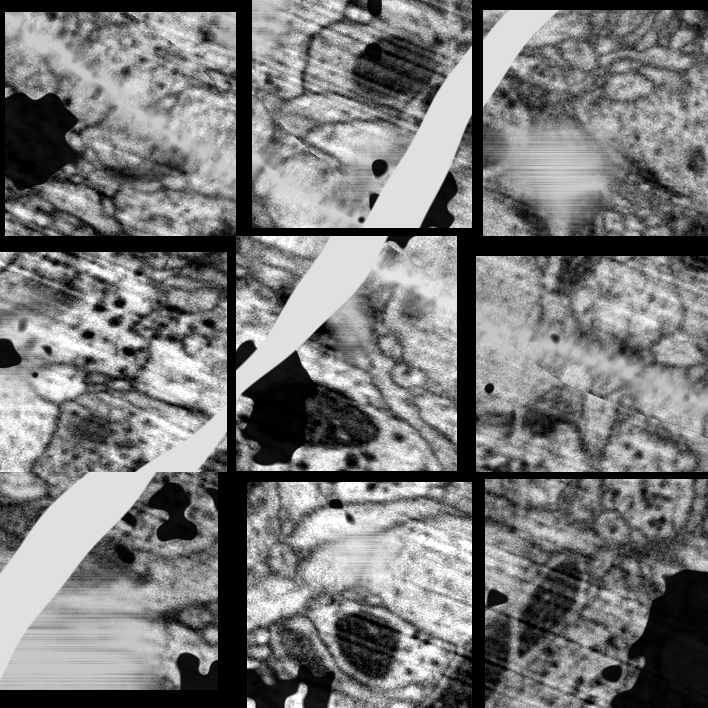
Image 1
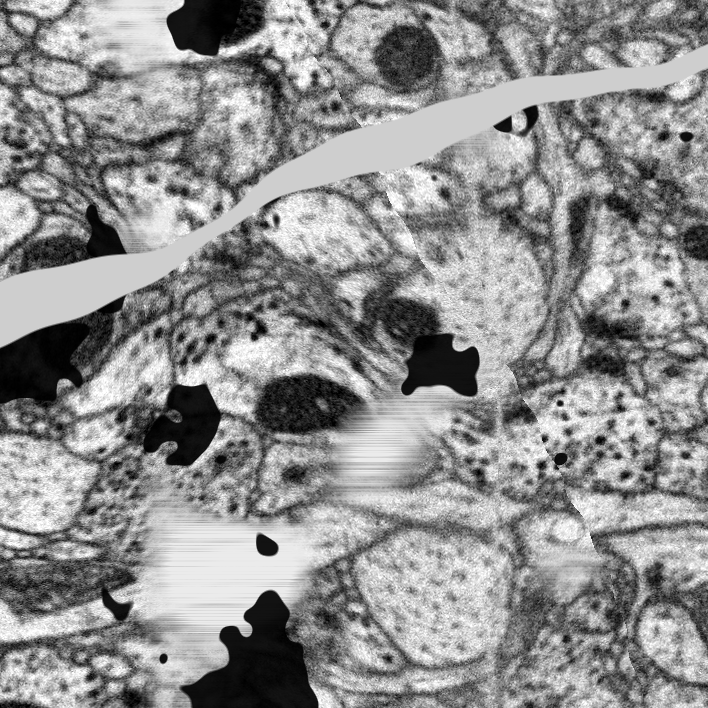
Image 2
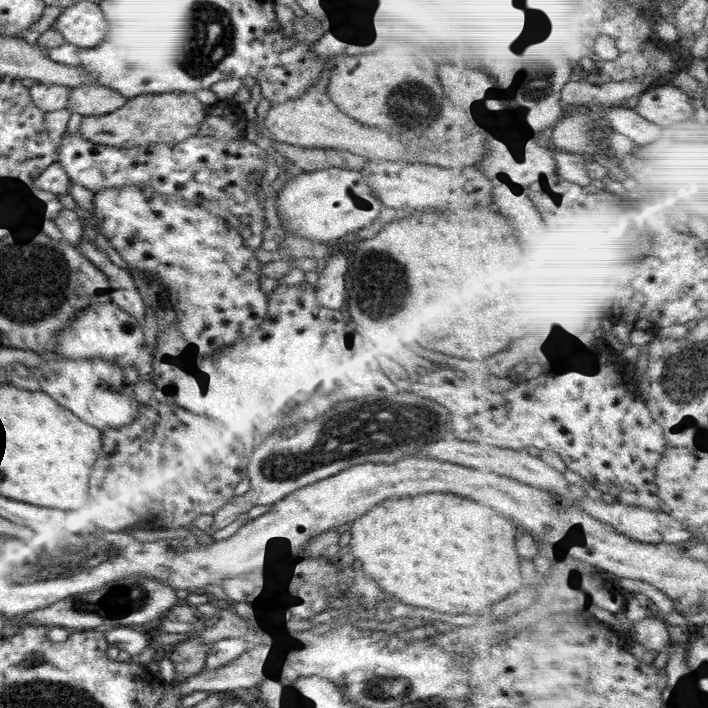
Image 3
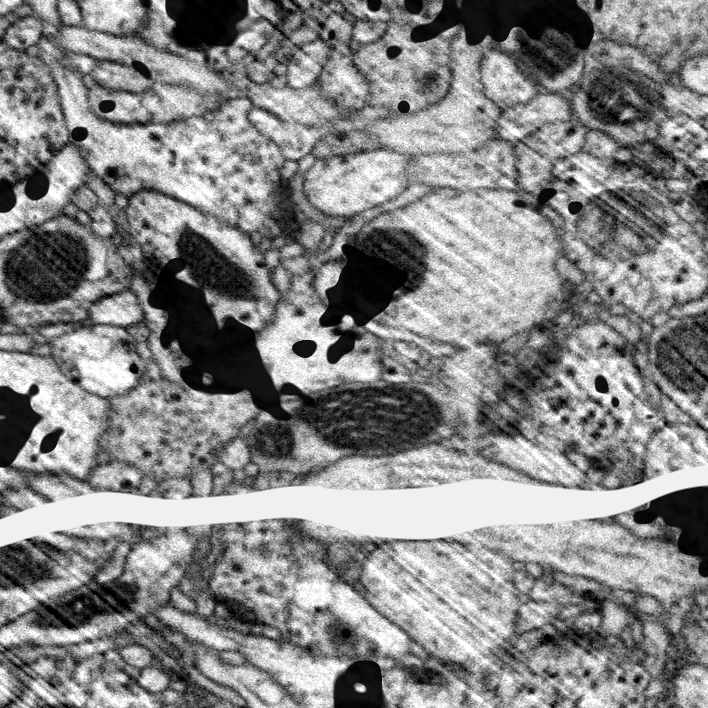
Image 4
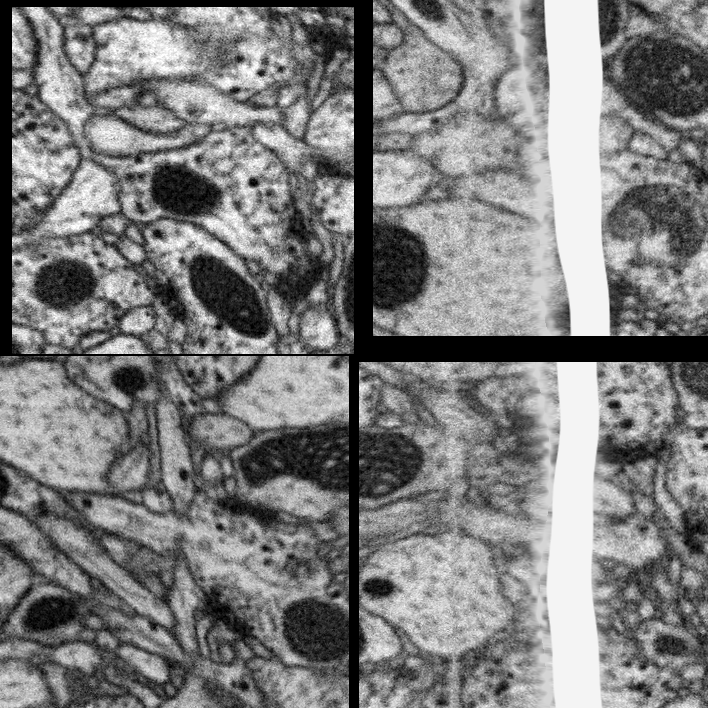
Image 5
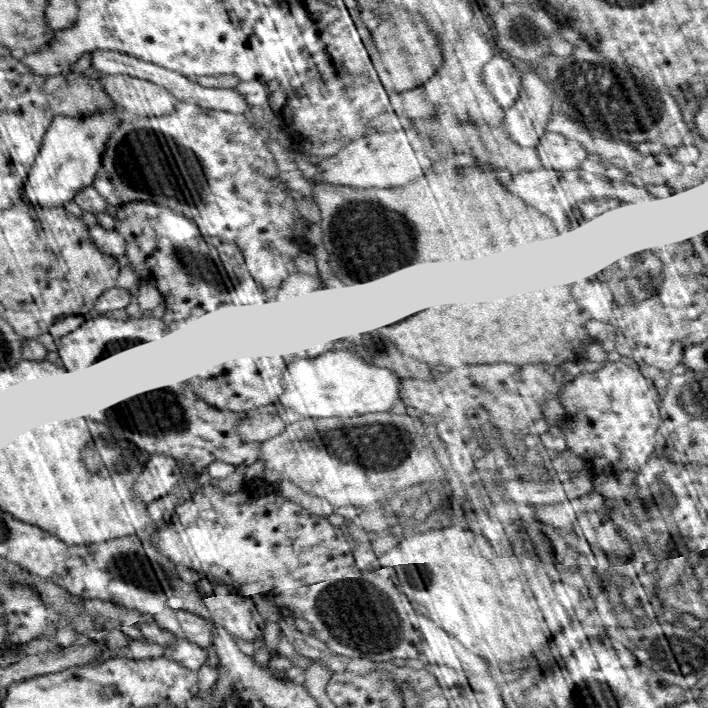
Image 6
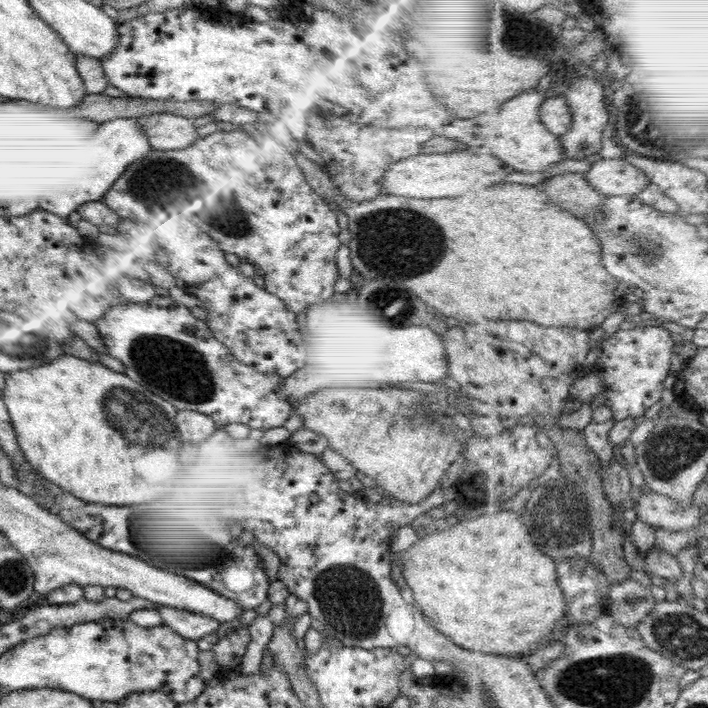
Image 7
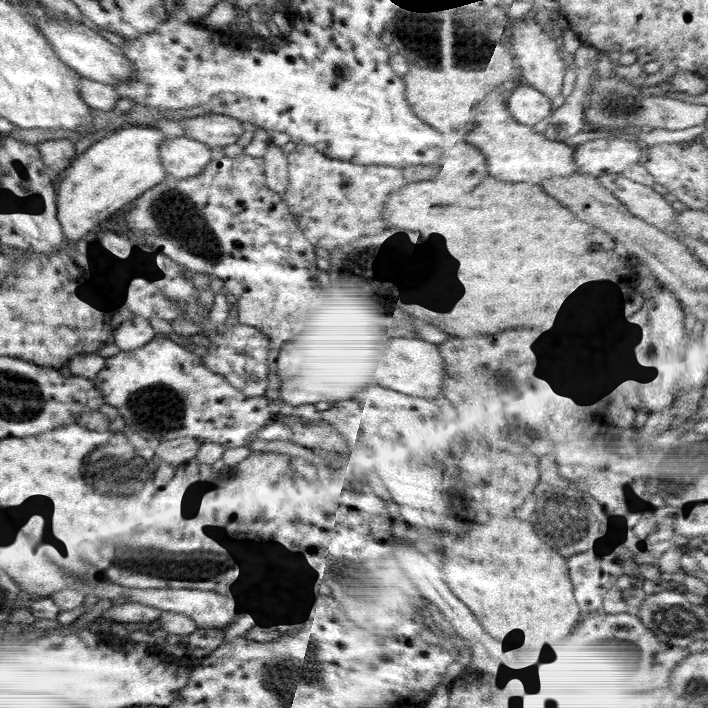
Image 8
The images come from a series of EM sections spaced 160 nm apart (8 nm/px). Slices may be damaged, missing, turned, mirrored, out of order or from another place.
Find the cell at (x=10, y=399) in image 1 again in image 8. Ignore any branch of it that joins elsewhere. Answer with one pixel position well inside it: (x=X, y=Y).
(x=34, y=476)

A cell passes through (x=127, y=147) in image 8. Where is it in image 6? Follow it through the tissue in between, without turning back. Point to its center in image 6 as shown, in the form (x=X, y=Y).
(x=69, y=158)

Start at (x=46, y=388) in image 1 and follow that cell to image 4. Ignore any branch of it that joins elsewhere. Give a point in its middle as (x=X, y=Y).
(x=101, y=358)

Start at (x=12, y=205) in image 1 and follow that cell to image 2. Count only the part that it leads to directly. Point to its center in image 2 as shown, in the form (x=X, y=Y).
(x=38, y=185)

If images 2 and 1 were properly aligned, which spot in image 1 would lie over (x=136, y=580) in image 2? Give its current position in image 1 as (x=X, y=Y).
(x=153, y=565)

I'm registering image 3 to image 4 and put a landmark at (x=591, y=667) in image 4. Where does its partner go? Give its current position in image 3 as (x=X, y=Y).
(x=620, y=658)

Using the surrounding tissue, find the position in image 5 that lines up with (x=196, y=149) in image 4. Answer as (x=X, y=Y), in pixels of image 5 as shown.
(x=205, y=170)

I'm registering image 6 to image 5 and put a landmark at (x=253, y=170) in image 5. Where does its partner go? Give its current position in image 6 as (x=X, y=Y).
(x=225, y=144)

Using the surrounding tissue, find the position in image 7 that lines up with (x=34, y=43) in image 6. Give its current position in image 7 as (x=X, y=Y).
(x=44, y=85)

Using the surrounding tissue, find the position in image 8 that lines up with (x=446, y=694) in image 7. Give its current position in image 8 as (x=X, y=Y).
(x=478, y=686)

